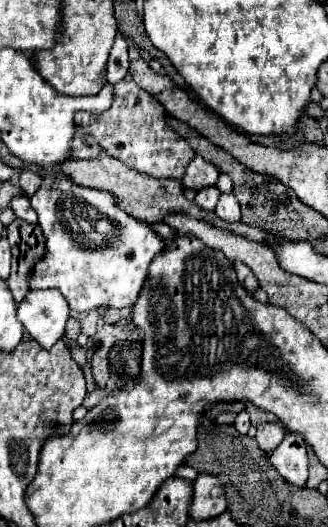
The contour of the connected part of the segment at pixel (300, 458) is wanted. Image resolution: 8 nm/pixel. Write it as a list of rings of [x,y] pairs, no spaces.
[[[287,433],[281,445],[269,455],[271,465],[295,487],[305,487],[307,481],[307,449],[303,437]]]

